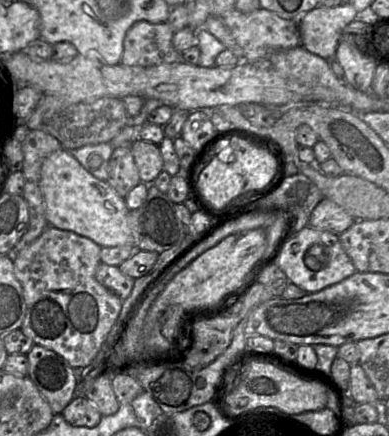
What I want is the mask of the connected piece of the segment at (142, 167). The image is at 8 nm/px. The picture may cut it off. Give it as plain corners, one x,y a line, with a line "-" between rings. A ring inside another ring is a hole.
137,140
130,146
141,182
154,182
163,171
163,158
158,145

